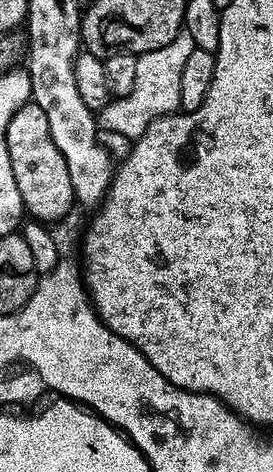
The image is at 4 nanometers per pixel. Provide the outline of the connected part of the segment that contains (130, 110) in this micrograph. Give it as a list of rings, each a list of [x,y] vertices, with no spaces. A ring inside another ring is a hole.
[[[182,30],[174,38],[174,42],[166,42],[166,46],[158,50],[139,53],[134,66],[134,90],[130,90],[130,94],[108,101],[108,105],[98,113],[99,127],[105,133],[113,132],[116,136],[125,136],[128,142],[134,142],[142,134],[146,134],[150,122],[172,115],[174,82],[182,74],[182,62],[190,58],[195,48],[194,38],[190,38],[190,34]]]

